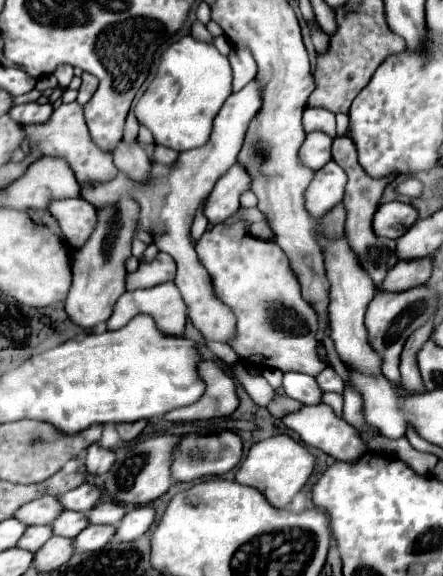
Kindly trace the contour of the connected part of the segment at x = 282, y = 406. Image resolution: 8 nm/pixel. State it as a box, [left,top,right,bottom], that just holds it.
[268,388,302,418]

